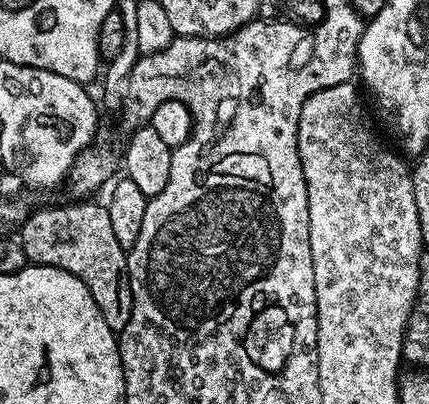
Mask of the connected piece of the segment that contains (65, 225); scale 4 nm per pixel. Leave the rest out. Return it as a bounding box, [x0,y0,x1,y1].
[17,202,133,333]

